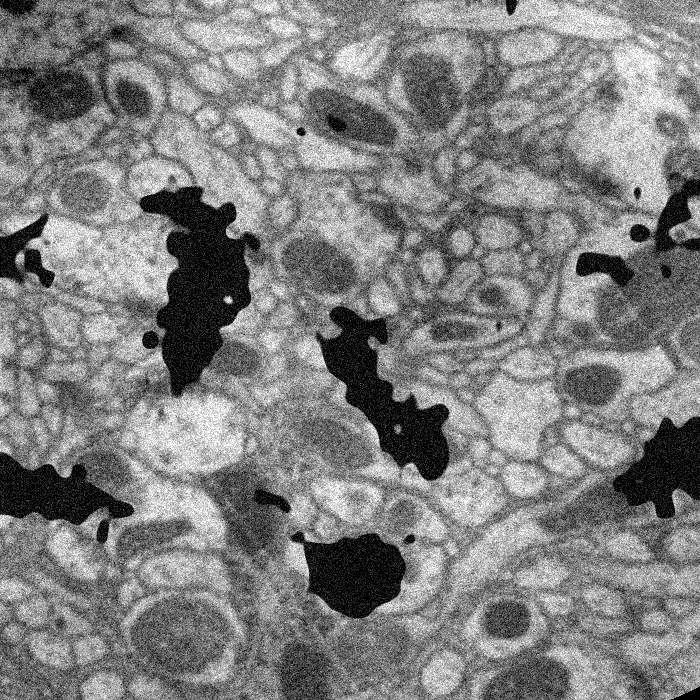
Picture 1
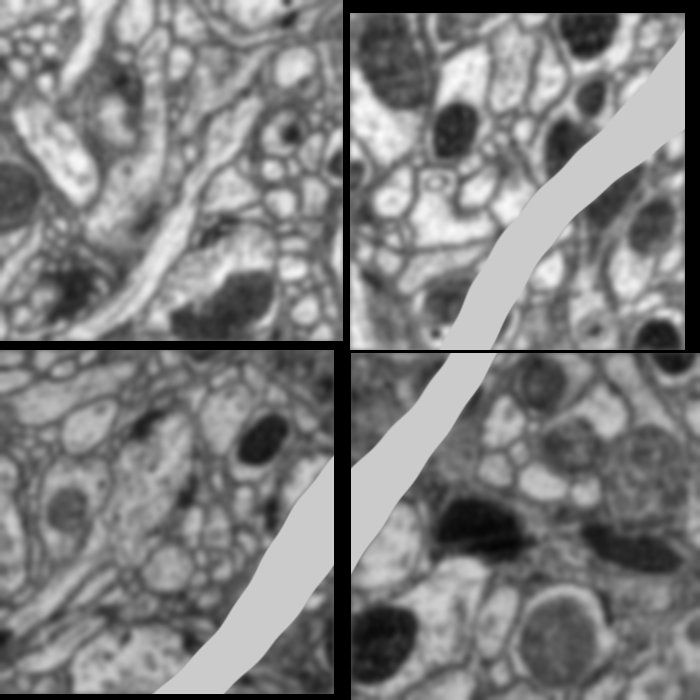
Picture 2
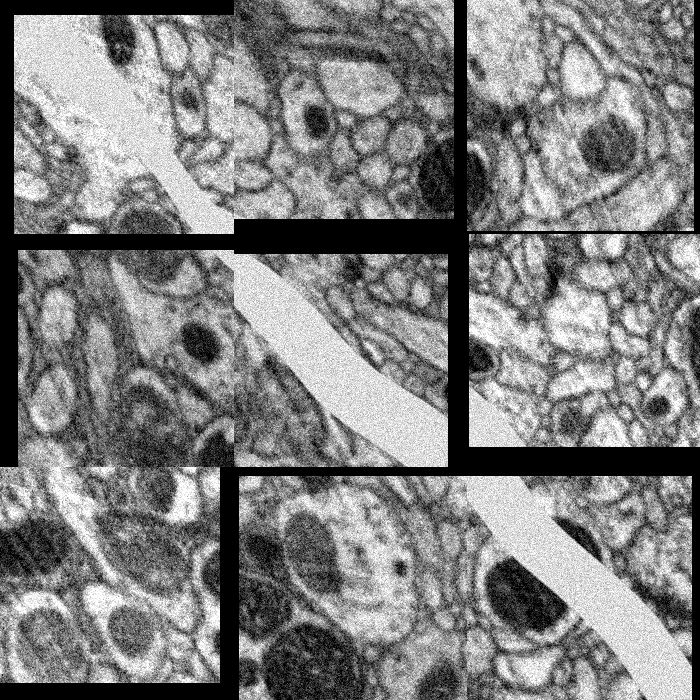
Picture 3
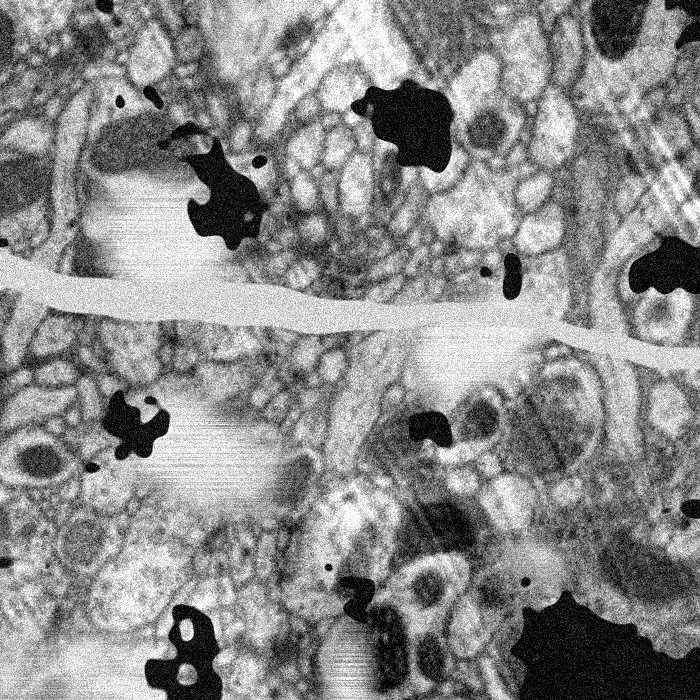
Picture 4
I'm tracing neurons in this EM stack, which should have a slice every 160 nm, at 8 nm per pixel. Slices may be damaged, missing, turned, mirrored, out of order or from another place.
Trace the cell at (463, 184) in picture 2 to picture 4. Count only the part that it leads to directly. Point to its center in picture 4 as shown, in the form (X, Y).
(553, 131)

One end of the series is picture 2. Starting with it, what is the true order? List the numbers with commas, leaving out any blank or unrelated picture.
2, 1, 4, 3

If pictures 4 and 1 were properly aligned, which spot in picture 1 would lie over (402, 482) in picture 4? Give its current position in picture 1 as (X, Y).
(266, 450)

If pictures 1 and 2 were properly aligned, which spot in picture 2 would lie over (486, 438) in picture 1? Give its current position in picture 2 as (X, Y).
(449, 259)

